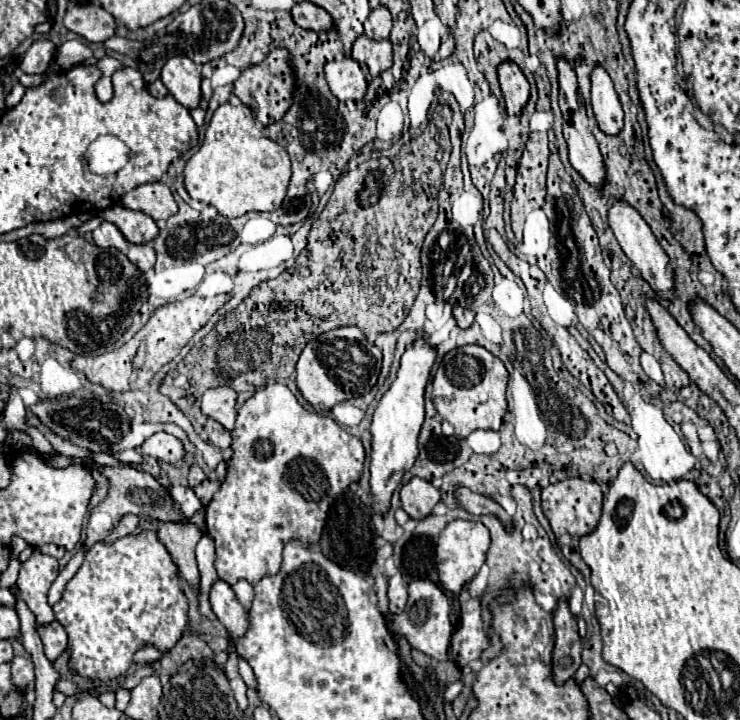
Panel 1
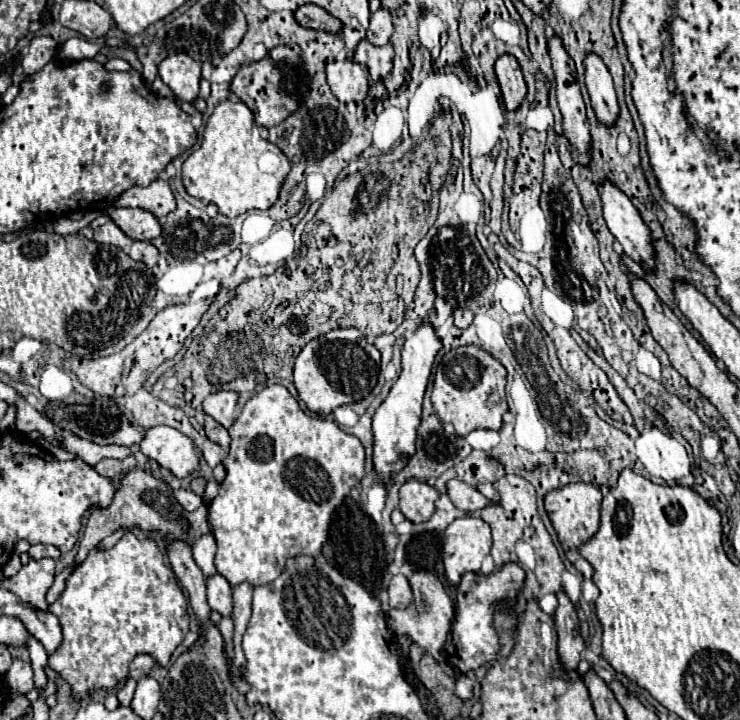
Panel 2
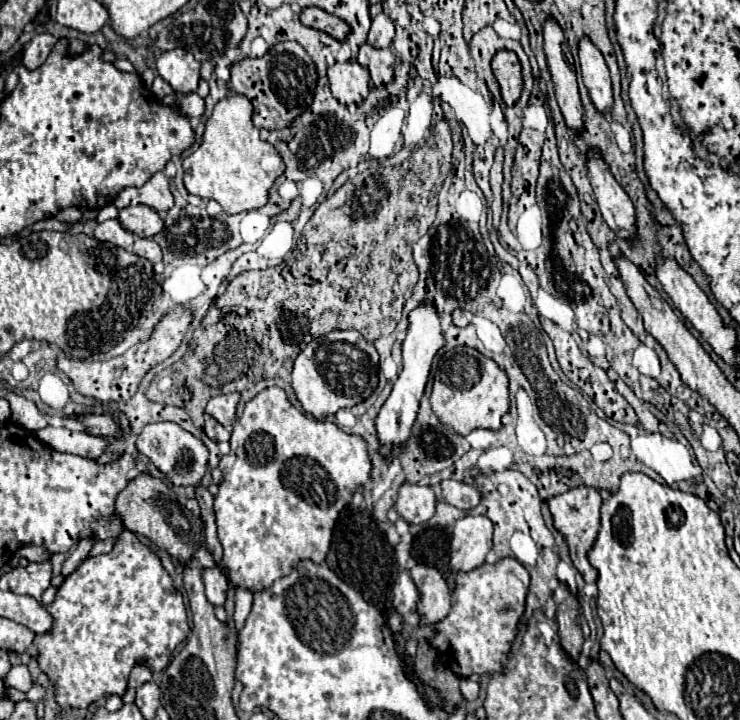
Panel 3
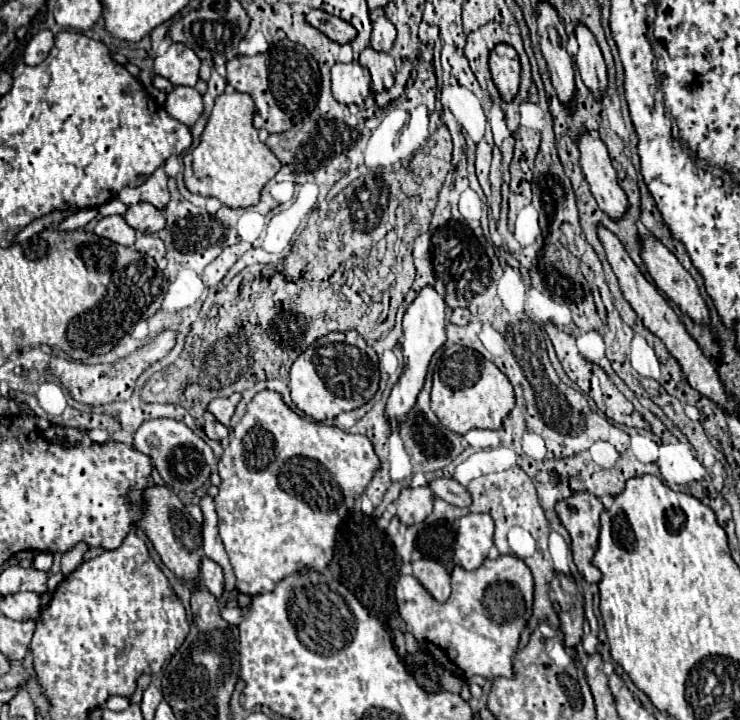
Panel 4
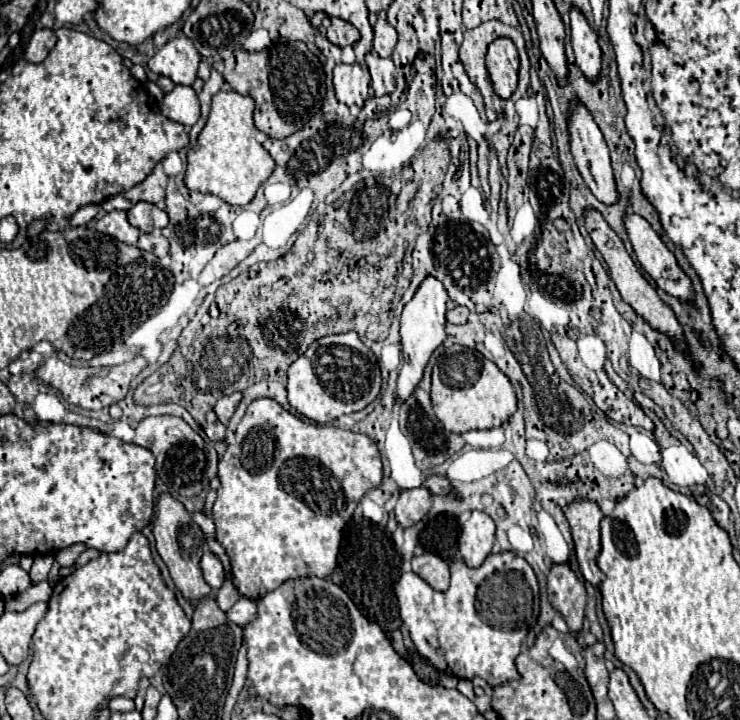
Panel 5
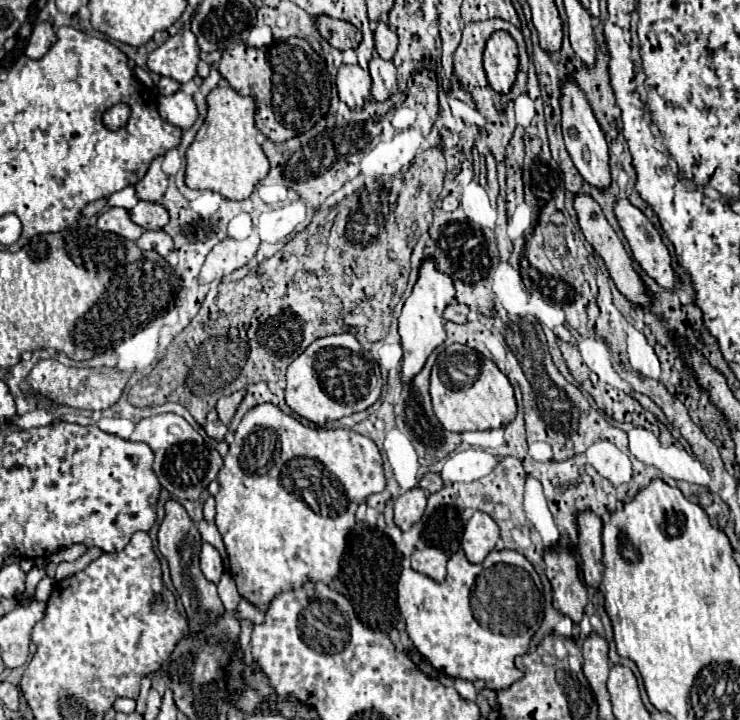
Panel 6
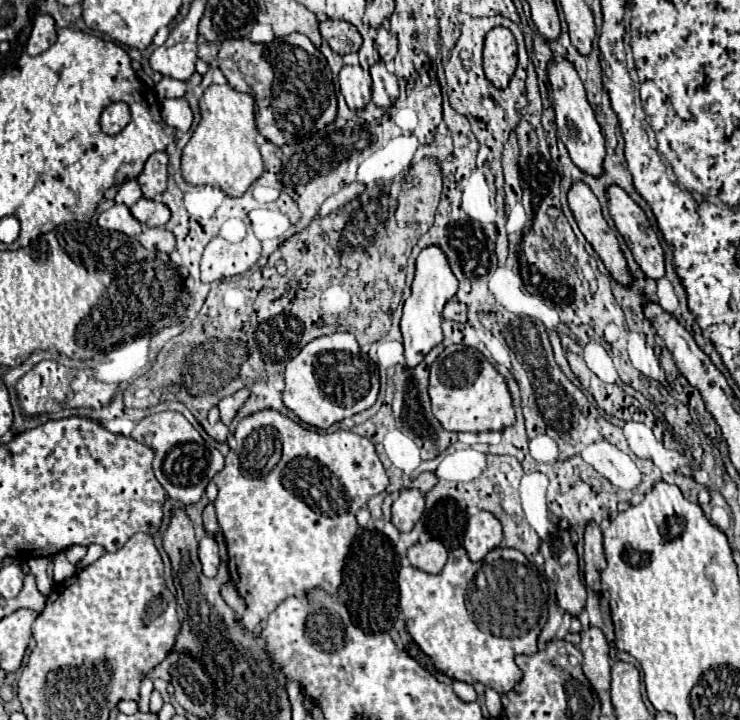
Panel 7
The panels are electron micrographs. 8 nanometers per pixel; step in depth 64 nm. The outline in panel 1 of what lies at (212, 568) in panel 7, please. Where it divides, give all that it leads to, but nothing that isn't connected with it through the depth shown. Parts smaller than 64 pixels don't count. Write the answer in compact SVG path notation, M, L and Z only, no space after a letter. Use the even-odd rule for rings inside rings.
M218 580L212 586L210 604L212 604L212 612L226 626L232 640L236 640L236 642L242 640L244 632L248 632L248 612L238 602L236 594L232 592L232 588L226 582Z

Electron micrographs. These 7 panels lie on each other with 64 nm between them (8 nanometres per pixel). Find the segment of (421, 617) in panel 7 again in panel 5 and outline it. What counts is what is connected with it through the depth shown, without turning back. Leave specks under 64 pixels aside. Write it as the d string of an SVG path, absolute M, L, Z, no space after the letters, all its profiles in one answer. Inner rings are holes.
M502 552L490 554L480 568L452 562L450 574L452 580L446 592L434 592L414 572L402 574L396 584L400 618L410 628L418 652L438 670L458 678L472 680L480 676L490 686L518 680L514 658L520 654L522 640L538 616L538 582L530 564L512 552ZM466 582L470 582L470 594Z

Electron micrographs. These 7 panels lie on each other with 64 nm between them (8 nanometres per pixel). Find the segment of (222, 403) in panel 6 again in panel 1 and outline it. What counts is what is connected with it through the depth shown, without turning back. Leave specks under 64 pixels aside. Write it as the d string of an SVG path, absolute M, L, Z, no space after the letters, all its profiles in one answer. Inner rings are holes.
M228 386L210 388L202 396L202 414L220 422L226 430L234 430L236 392Z

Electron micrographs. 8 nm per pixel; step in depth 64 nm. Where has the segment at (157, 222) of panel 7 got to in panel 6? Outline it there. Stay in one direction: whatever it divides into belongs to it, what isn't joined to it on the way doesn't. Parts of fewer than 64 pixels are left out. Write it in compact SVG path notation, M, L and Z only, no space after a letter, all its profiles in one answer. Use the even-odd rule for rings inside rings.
M140 200L130 210L130 218L134 224L142 226L144 230L160 230L168 224L166 208L160 204L154 204L154 202L144 202L144 200Z

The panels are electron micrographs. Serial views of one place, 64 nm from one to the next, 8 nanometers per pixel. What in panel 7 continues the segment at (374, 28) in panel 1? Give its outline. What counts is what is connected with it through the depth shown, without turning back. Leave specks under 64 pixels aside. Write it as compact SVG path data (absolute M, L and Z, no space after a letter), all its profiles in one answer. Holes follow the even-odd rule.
M384 26L378 28L378 36L376 36L376 50L380 52L380 58L384 62L394 60L396 52L398 52L398 40L392 32L388 32Z

